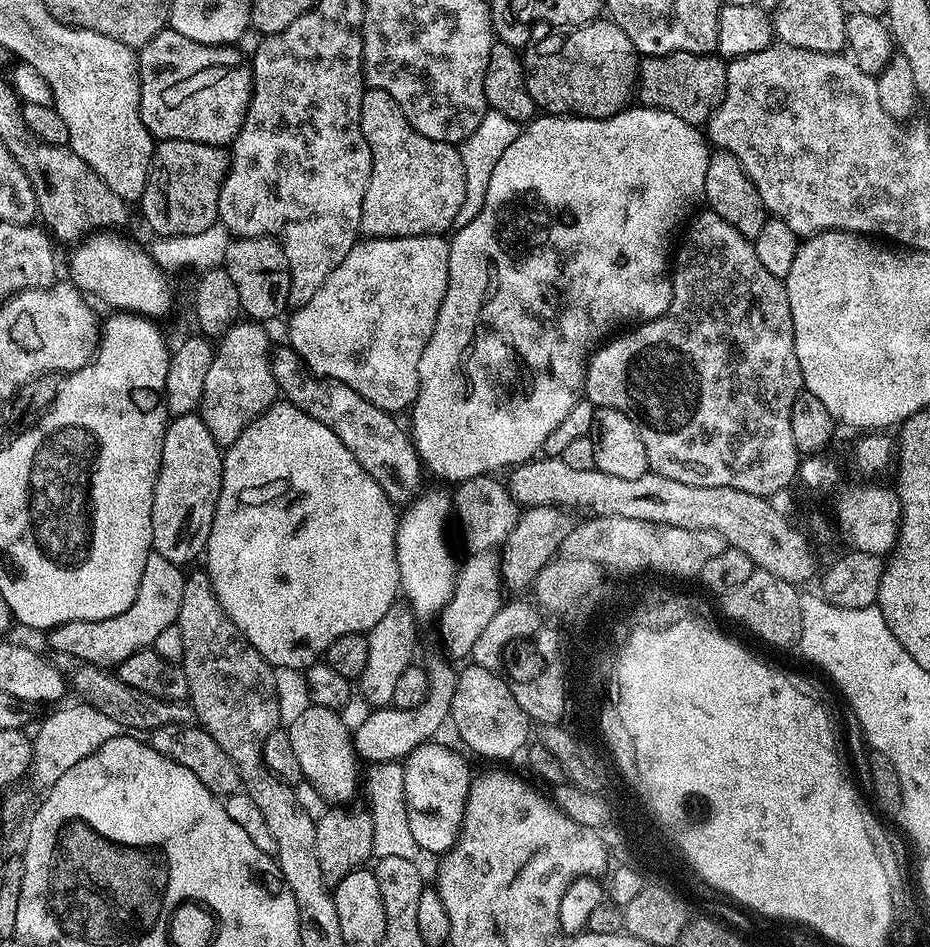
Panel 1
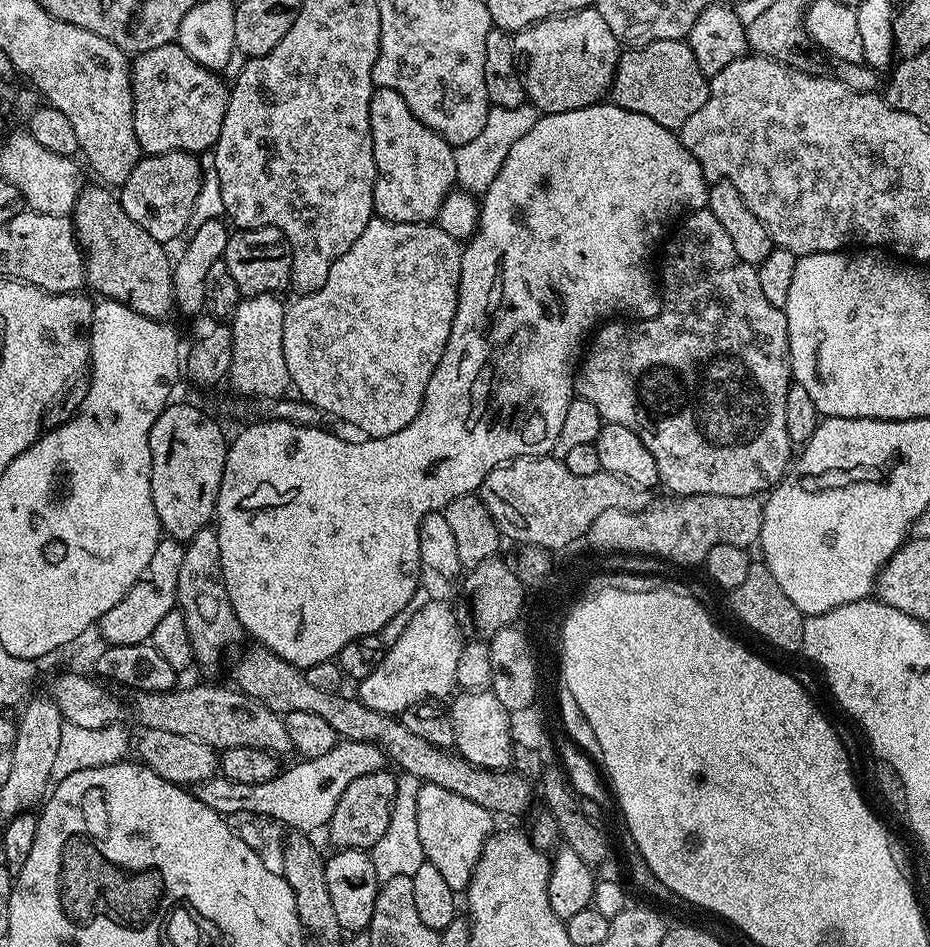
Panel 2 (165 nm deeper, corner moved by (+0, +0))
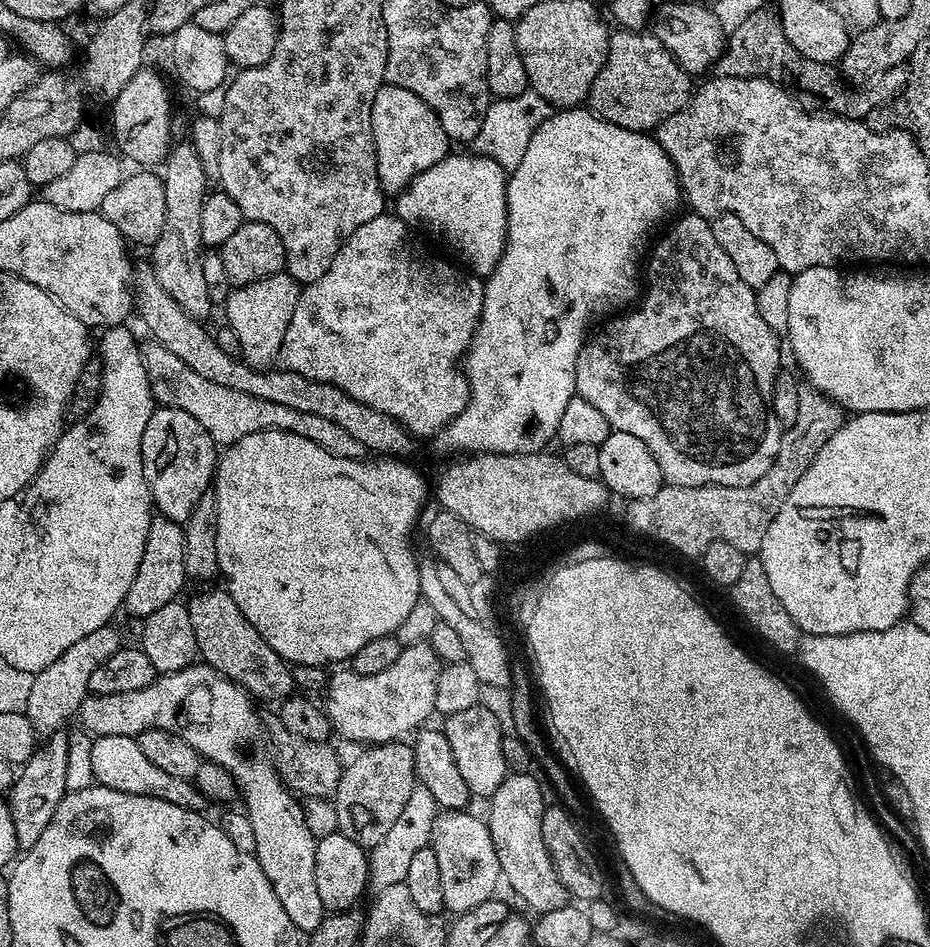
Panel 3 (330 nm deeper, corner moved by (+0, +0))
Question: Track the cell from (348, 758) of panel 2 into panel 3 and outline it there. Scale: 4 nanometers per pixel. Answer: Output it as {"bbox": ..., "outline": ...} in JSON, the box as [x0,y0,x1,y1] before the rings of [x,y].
{"bbox":[90,736,210,814],"outline":[[[97,736],[92,741],[90,759],[94,765],[94,781],[101,788],[122,790],[128,794],[142,794],[150,798],[162,798],[162,802],[171,802],[173,806],[182,806],[182,810],[194,810],[204,814],[210,808],[210,801],[197,790],[193,781],[177,778],[159,766],[154,766],[146,754],[142,754],[142,746],[138,746],[136,737]]]}

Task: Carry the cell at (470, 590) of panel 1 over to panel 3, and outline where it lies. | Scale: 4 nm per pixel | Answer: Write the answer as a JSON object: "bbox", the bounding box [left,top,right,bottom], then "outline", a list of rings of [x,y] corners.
{"bbox":[326,642,442,746],"outline":[[[417,642],[401,647],[398,654],[398,662],[382,670],[382,674],[363,676],[351,670],[345,670],[331,677],[326,689],[328,704],[326,711],[332,720],[332,727],[337,733],[340,732],[348,740],[357,740],[360,746],[373,744],[386,744],[399,741],[409,732],[415,733],[421,726],[427,725],[431,716],[436,712],[436,691],[438,690],[438,674],[442,667],[442,661],[433,650],[431,643]]]}

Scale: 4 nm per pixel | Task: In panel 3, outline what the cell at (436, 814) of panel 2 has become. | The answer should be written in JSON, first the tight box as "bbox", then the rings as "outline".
{"bbox":[430,810,502,914],"outline":[[[444,810],[434,822],[430,847],[438,854],[438,871],[442,877],[442,898],[444,907],[452,914],[466,910],[474,910],[474,906],[482,906],[482,902],[493,899],[497,895],[496,887],[502,884],[502,873],[498,854],[494,850],[494,838],[490,838],[490,830],[483,819],[471,816],[468,810]]]}

